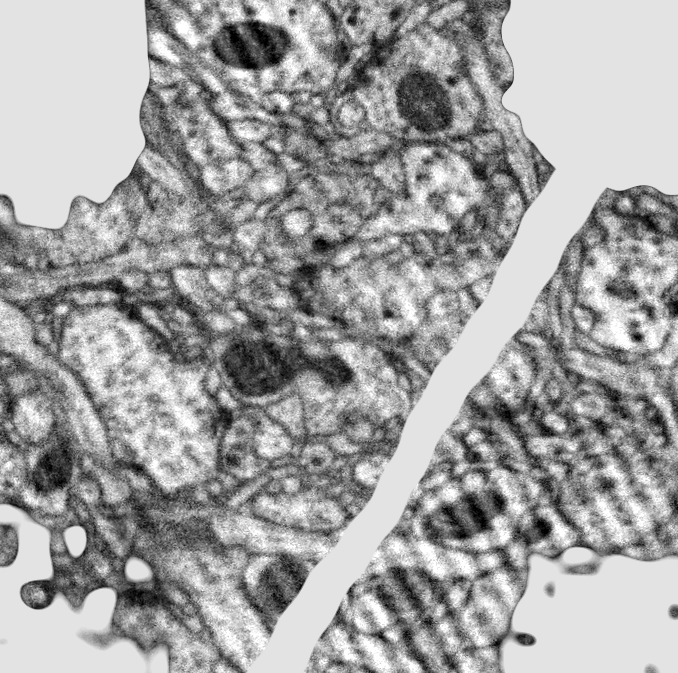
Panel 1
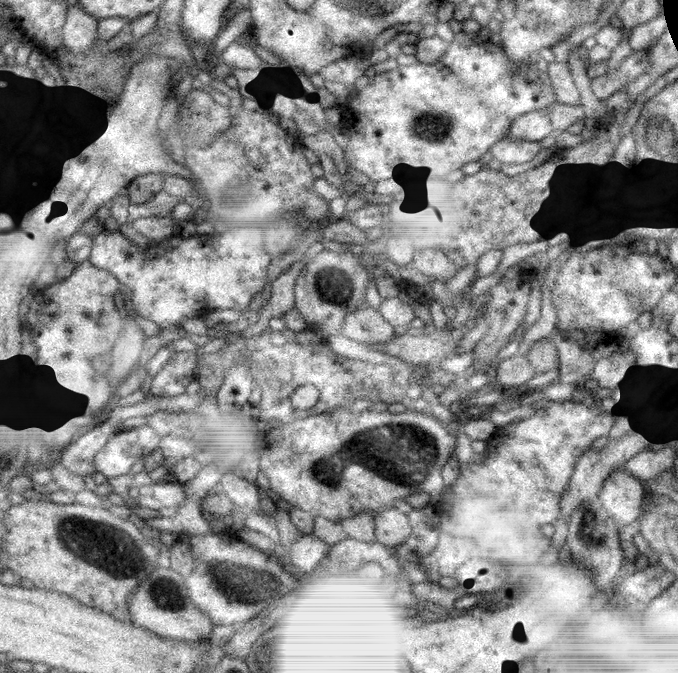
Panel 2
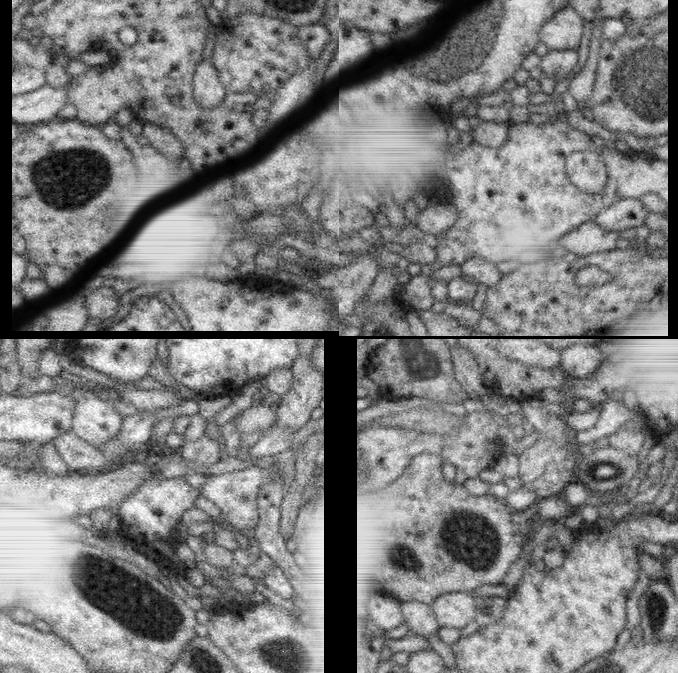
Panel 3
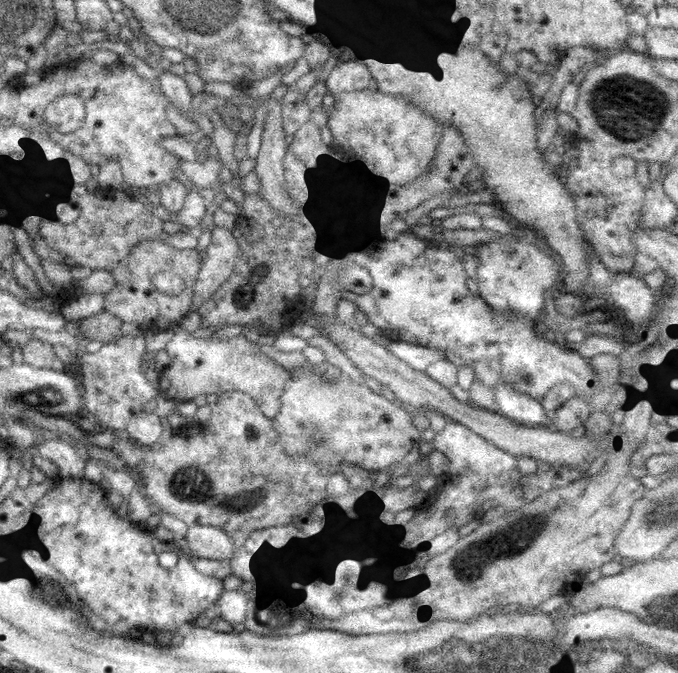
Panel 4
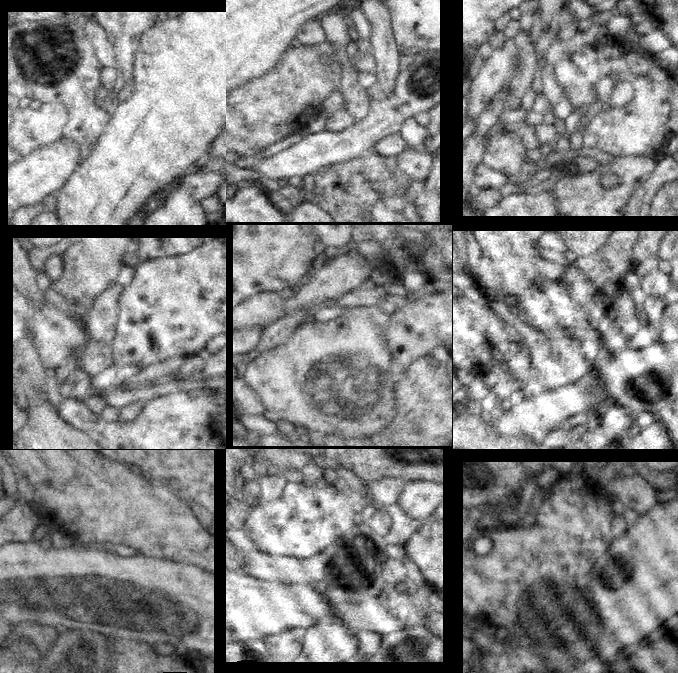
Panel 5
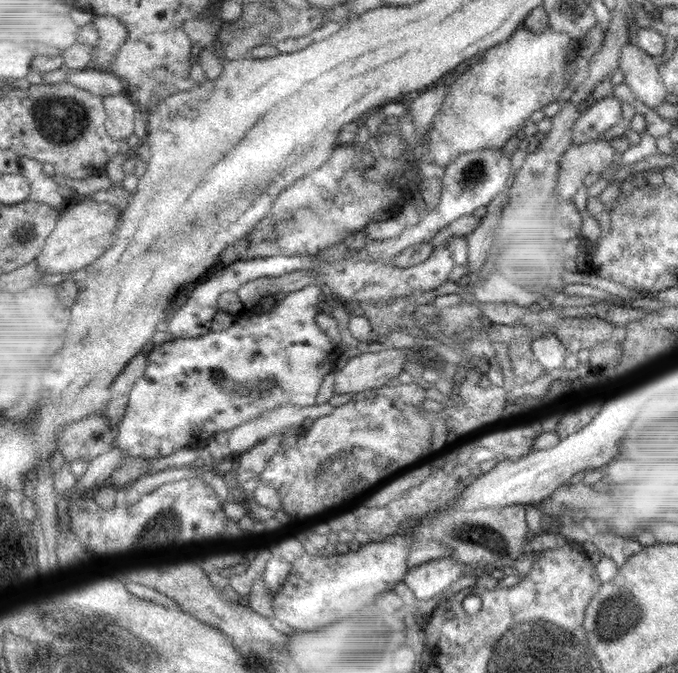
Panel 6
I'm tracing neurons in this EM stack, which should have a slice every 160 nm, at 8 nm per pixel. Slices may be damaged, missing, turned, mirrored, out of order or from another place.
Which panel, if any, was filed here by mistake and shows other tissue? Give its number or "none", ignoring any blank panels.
none

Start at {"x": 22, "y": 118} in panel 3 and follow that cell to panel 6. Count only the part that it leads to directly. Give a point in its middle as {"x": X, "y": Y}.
{"x": 6, "y": 60}

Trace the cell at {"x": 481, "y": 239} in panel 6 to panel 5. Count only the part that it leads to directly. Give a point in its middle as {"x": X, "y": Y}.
{"x": 499, "y": 67}

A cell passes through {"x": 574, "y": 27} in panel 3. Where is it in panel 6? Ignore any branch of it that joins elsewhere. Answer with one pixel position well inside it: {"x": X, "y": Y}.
{"x": 640, "y": 72}

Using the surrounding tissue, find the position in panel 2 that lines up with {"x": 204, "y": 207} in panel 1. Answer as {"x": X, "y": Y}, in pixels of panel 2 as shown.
{"x": 458, "y": 299}

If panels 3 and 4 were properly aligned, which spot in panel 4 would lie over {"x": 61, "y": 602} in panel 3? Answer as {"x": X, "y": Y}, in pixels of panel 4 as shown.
{"x": 563, "y": 553}

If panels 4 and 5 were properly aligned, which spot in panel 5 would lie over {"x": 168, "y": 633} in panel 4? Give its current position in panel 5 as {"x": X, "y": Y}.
{"x": 477, "y": 615}

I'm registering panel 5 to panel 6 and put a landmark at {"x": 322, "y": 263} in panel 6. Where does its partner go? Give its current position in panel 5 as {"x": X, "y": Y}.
{"x": 279, "y": 157}

